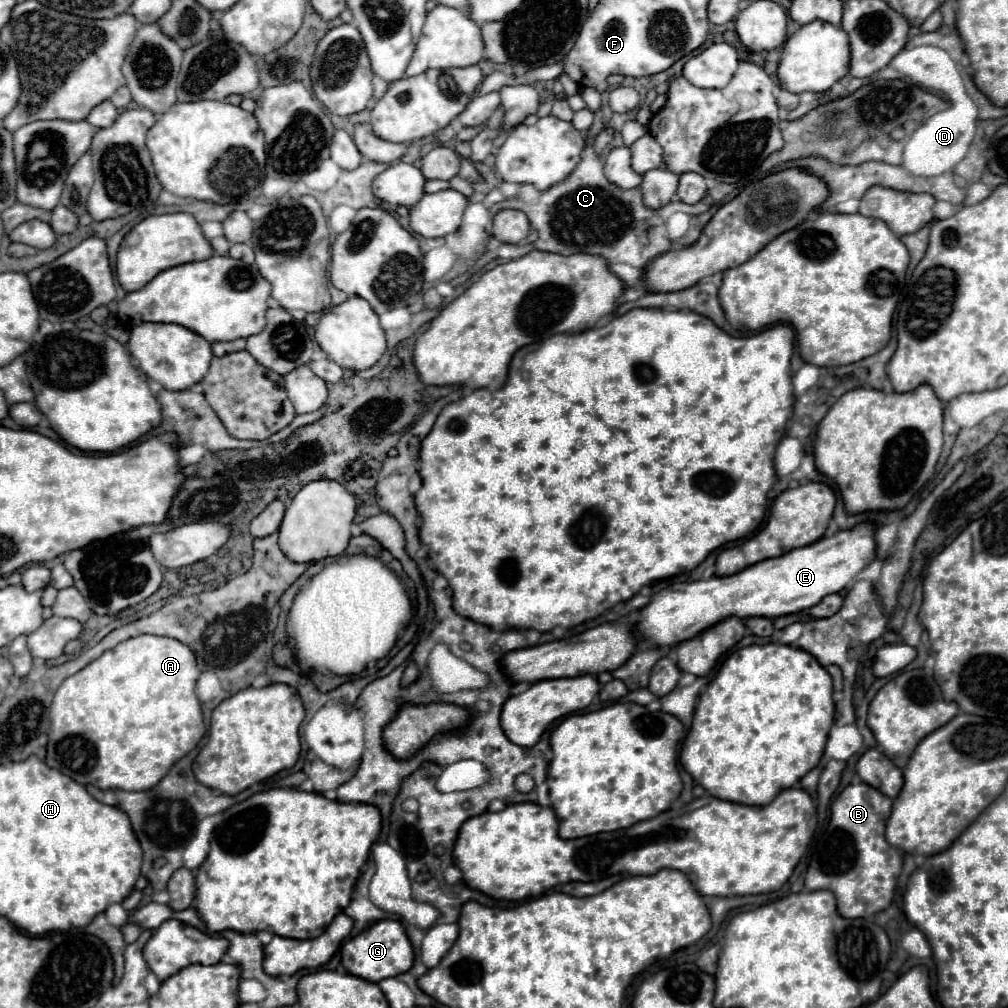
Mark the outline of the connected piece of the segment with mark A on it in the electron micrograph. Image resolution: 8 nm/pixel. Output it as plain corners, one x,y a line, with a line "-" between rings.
143,634
143,636
129,638
129,640
121,642
121,644
117,644
115,648
103,652
97,660
87,664
83,670
79,670
77,674
69,676
59,686
59,690
55,692
55,698
53,698
53,704
51,704
51,728
49,728
49,744
47,744
47,760
45,760
47,766
57,768
59,772
71,776
79,784
93,784
93,786
97,786
101,790
133,790
133,792
139,792
139,790
153,788
169,772
169,768
177,760
181,760
187,752
191,752
199,744
199,740
205,734
201,704
199,704
199,700
195,696
197,678
199,678
199,668
197,668
193,652
185,644
175,640
175,638

